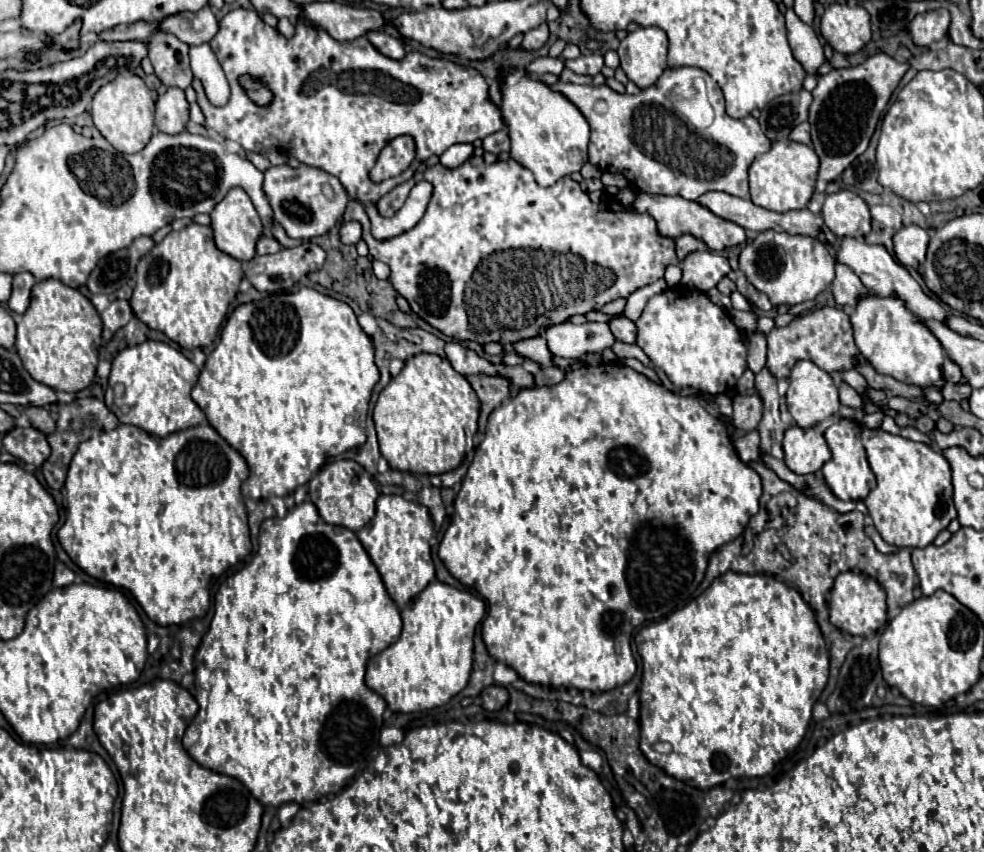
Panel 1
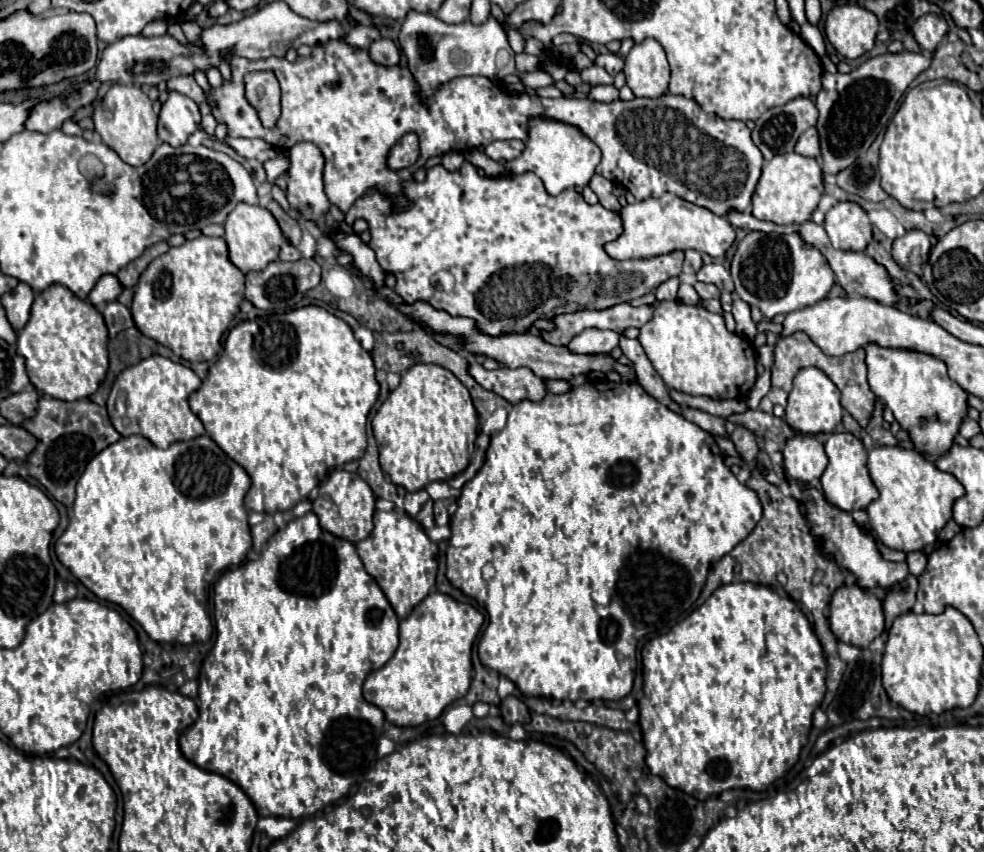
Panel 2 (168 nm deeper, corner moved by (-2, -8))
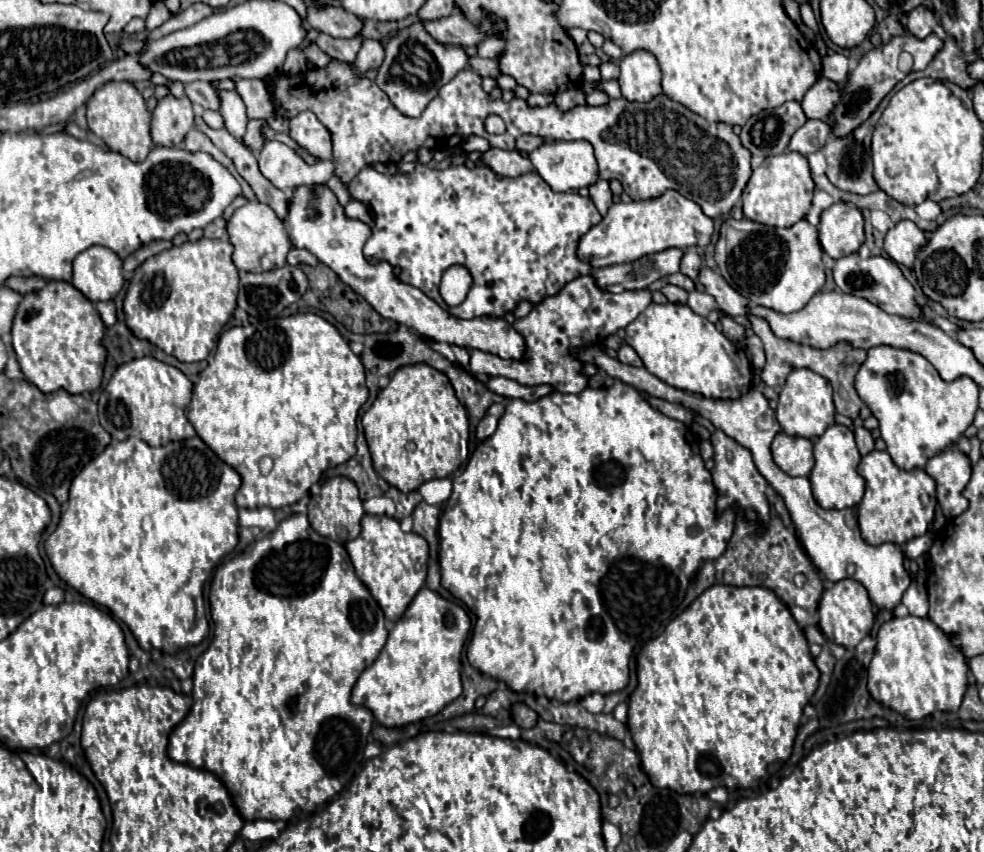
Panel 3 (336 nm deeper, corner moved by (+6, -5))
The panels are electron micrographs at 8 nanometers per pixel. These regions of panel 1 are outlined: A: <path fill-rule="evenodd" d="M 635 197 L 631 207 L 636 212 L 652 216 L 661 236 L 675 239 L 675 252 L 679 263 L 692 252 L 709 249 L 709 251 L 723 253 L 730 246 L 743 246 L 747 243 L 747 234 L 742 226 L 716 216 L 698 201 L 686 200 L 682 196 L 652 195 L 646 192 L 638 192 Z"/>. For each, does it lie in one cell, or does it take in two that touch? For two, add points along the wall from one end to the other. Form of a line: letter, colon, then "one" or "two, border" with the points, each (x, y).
A: two, border (674, 238), (688, 232), (699, 239), (707, 248)

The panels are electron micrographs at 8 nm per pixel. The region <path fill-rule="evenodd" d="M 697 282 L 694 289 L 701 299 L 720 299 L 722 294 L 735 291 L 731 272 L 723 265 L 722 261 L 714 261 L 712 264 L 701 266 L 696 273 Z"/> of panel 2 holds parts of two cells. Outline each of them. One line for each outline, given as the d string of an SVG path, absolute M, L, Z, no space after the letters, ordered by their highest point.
M714 261L712 264L701 266L696 273L697 282L714 284L724 294L735 291L734 281L731 272L723 265L722 261Z
M696 282L694 289L703 301L708 299L720 299L721 295L724 294L720 288L717 288L714 284Z

